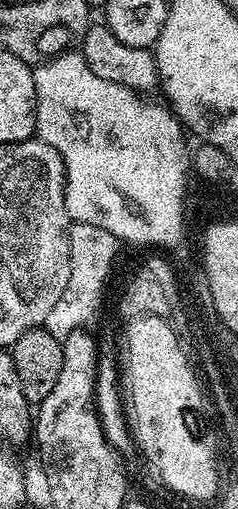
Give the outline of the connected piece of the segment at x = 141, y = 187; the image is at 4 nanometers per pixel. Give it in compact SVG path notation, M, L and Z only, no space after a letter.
M71 49L55 55L44 63L33 68L36 81L36 125L34 130L37 138L48 144L56 153L60 153L62 164L66 167L66 211L75 223L99 225L114 230L114 234L121 234L126 239L135 240L175 240L179 228L179 205L181 192L174 186L180 172L183 170L183 150L181 150L178 127L170 122L162 111L153 112L142 106L143 96L139 92L128 89L124 85L116 85L112 81L104 81L104 77L96 77L92 69L88 69L88 61L84 61L81 50Z

